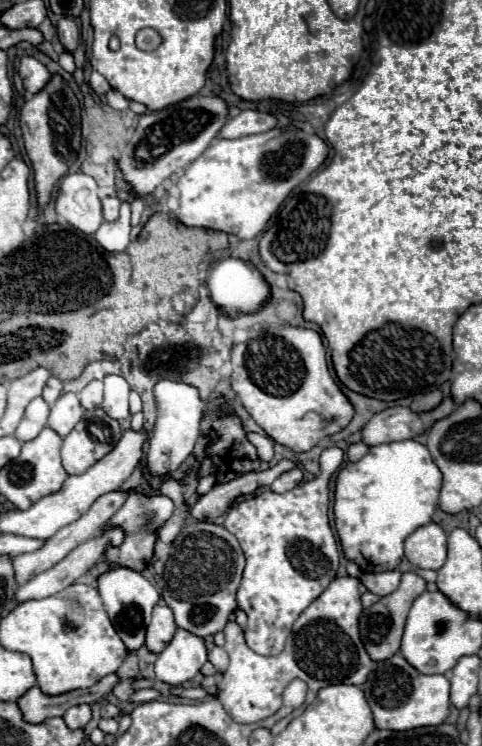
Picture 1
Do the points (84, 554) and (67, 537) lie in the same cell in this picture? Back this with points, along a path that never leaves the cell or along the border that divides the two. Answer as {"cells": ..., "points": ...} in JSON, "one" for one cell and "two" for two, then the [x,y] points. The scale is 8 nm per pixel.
{"cells":"two","points":[[20,586],[28,583],[39,573],[54,567],[59,561],[65,559],[73,549],[82,545],[91,537],[96,537],[101,532]]}

